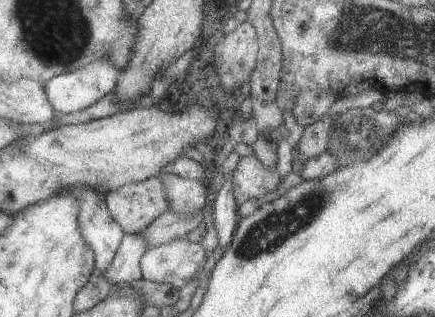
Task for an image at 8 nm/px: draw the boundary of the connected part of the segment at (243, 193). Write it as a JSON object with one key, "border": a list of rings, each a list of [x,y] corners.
{"border":[[[253,155],[241,157],[231,176],[232,193],[238,205],[245,200],[259,200],[279,186],[277,169],[264,167]]]}

